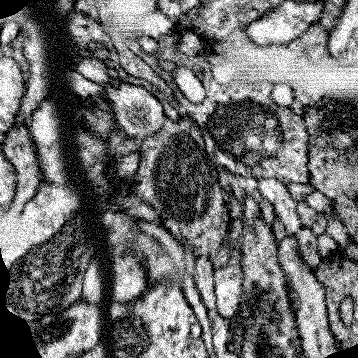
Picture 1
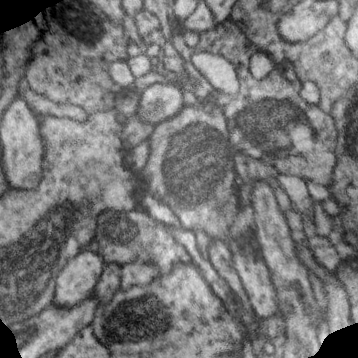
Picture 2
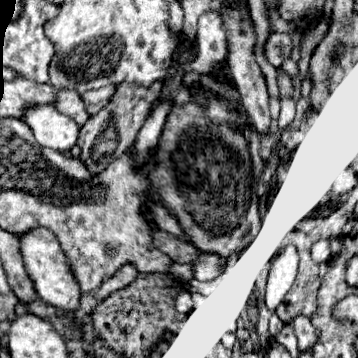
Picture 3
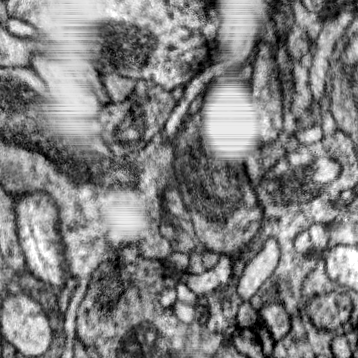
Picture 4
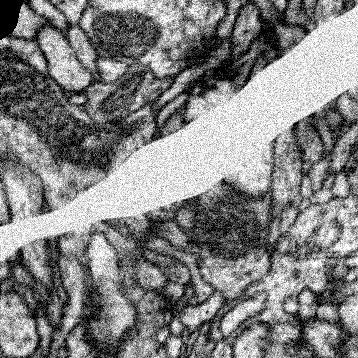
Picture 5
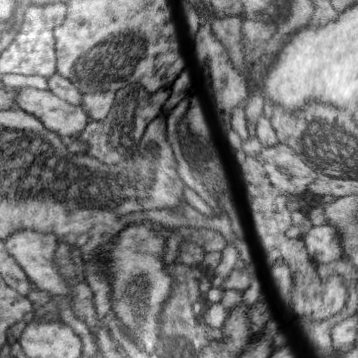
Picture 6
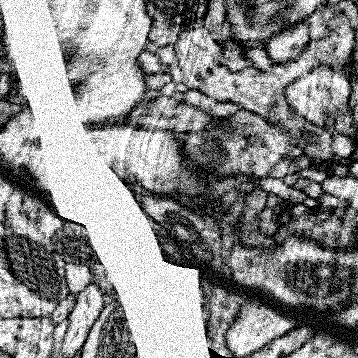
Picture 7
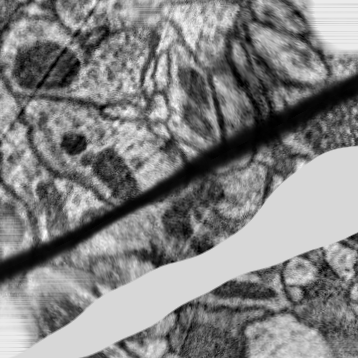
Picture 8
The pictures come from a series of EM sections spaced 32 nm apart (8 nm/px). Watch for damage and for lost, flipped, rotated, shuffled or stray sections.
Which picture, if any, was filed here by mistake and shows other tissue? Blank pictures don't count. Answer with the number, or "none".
8

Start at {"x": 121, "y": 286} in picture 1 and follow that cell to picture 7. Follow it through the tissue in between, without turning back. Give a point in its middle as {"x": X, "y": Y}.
{"x": 78, "y": 276}

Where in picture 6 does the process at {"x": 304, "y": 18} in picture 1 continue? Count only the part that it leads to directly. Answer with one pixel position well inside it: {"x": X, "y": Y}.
{"x": 322, "y": 242}

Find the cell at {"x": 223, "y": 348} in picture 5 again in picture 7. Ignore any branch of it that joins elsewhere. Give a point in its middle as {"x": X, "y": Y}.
{"x": 344, "y": 147}

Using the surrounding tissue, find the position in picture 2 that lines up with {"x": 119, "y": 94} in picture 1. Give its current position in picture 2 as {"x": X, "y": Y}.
{"x": 147, "y": 87}

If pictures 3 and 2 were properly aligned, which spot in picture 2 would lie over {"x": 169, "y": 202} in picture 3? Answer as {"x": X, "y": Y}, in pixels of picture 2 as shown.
{"x": 154, "y": 165}

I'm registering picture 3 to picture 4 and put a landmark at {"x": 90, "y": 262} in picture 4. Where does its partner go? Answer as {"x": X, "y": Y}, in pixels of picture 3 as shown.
{"x": 95, "y": 280}

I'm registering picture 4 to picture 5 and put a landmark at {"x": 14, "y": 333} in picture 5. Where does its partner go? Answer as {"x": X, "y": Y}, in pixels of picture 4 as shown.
{"x": 30, "y": 333}

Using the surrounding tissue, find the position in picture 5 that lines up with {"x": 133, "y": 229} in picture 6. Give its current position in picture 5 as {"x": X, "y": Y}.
{"x": 98, "y": 230}

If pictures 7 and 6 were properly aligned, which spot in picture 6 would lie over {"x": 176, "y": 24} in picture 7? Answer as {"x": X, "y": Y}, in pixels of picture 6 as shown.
{"x": 302, "y": 148}

